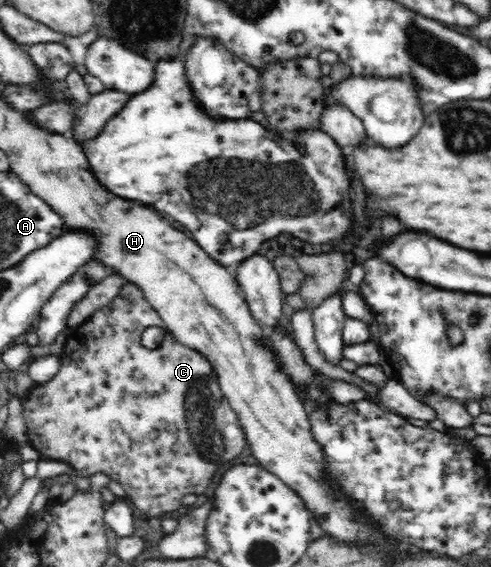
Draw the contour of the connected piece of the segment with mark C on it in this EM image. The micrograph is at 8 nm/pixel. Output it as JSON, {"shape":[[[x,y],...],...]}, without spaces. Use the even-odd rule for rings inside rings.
{"shape":[[[125,283],[121,286],[120,293],[111,302],[102,306],[93,316],[90,316],[83,324],[72,327],[66,334],[67,340],[63,350],[60,352],[60,369],[58,373],[43,384],[37,384],[30,388],[21,398],[23,412],[25,413],[27,436],[31,438],[31,445],[37,452],[51,456],[57,461],[62,461],[71,466],[81,476],[92,476],[96,472],[104,472],[110,480],[119,482],[125,490],[127,499],[130,499],[135,508],[144,512],[147,517],[159,517],[168,513],[176,515],[181,513],[183,506],[181,501],[186,494],[196,494],[203,499],[203,494],[213,480],[213,470],[217,470],[223,462],[229,462],[243,452],[246,447],[246,433],[242,429],[238,413],[230,407],[222,389],[218,385],[218,373],[215,371],[211,361],[207,360],[195,348],[181,345],[175,341],[171,331],[166,328],[163,319],[158,312],[150,305],[142,289],[136,284]],[[149,326],[157,326],[165,331],[165,338],[157,348],[145,348],[141,344],[141,334]]]}

